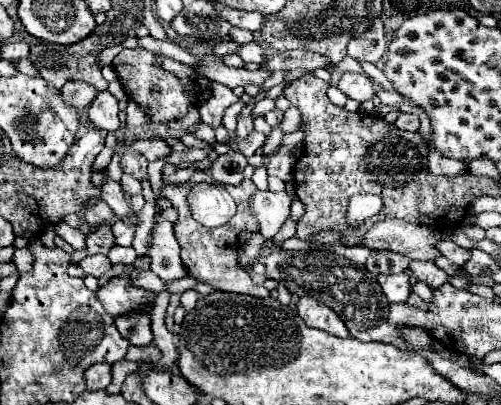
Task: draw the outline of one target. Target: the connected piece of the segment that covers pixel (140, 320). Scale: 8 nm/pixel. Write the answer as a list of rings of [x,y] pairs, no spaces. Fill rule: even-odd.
[[[132,310],[130,314],[114,318],[118,332],[134,346],[152,344],[152,330],[150,330],[150,310]]]

